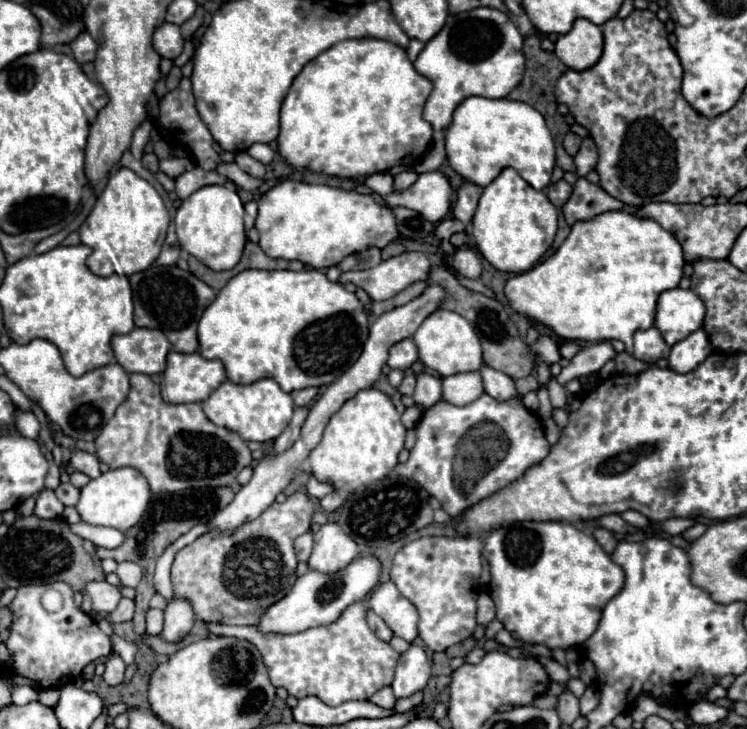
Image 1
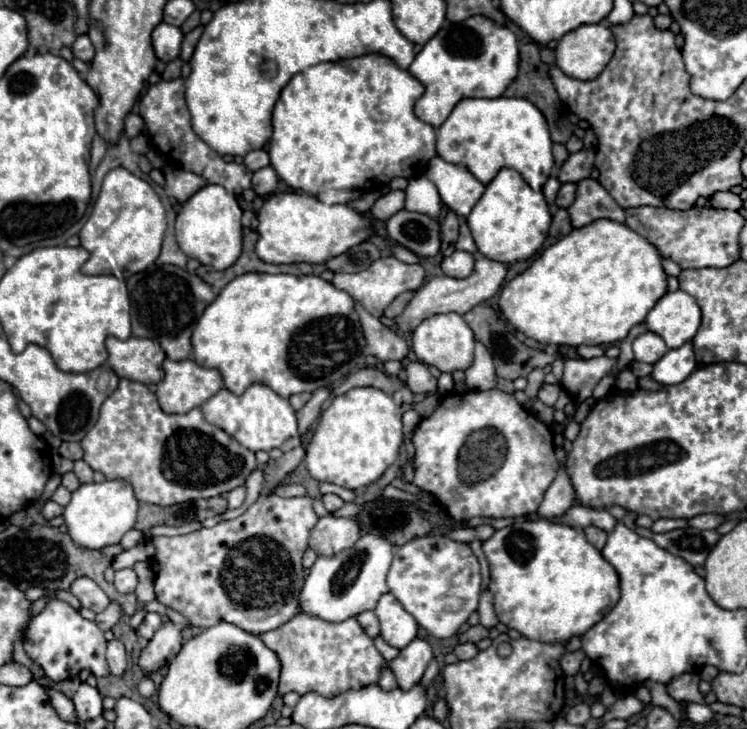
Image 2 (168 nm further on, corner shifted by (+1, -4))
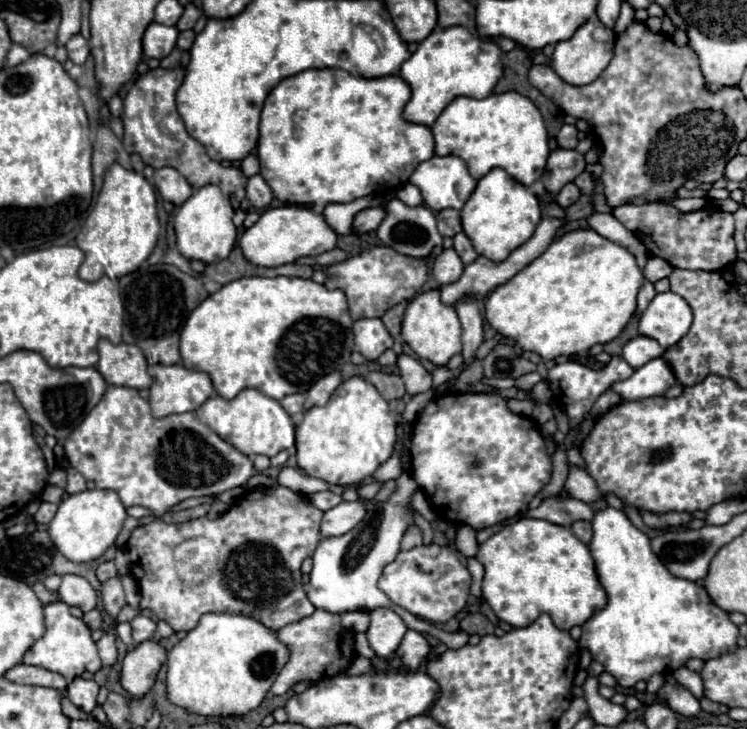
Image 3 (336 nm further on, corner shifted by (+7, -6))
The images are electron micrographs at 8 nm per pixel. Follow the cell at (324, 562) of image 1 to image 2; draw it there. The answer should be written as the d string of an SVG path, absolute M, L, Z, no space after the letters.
M327 514L319 518L317 526L311 532L309 546L319 556L333 556L343 548L351 548L355 540L361 536L361 528L353 518L341 518L335 514Z

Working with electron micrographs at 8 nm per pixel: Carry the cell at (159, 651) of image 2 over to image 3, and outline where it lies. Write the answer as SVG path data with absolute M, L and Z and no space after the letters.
M145 640L127 652L121 670L121 684L133 696L133 700L143 698L151 690L159 668L165 664L165 658L167 652L157 640Z

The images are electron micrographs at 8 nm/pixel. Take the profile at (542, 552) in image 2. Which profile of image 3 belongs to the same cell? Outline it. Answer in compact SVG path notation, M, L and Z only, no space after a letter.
M521 518L487 538L475 558L485 566L483 598L499 620L515 628L529 626L539 614L549 614L559 630L571 630L605 608L607 594L597 578L593 556L567 526Z

